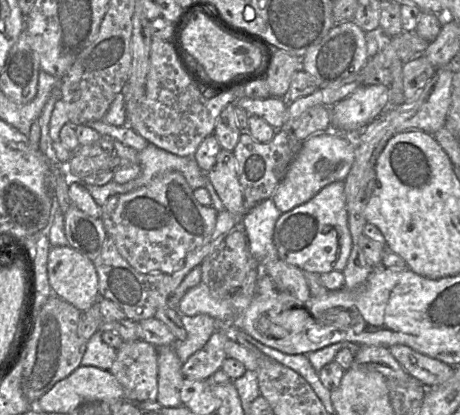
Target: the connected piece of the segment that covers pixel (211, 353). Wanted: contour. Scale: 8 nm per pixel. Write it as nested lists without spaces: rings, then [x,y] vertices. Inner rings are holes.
[[[215,330],[205,346],[182,364],[181,371],[184,379],[205,380],[221,369],[228,357],[225,344],[229,339],[226,331]]]

